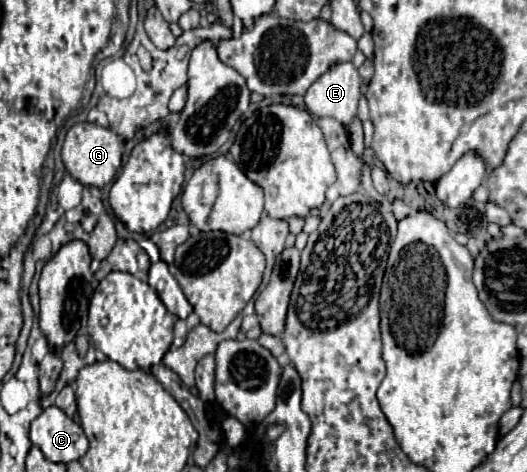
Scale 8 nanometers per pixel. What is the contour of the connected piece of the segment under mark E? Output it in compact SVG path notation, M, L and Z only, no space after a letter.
M351 62L329 68L305 94L305 108L313 116L331 116L341 124L351 124L361 98L361 76Z

